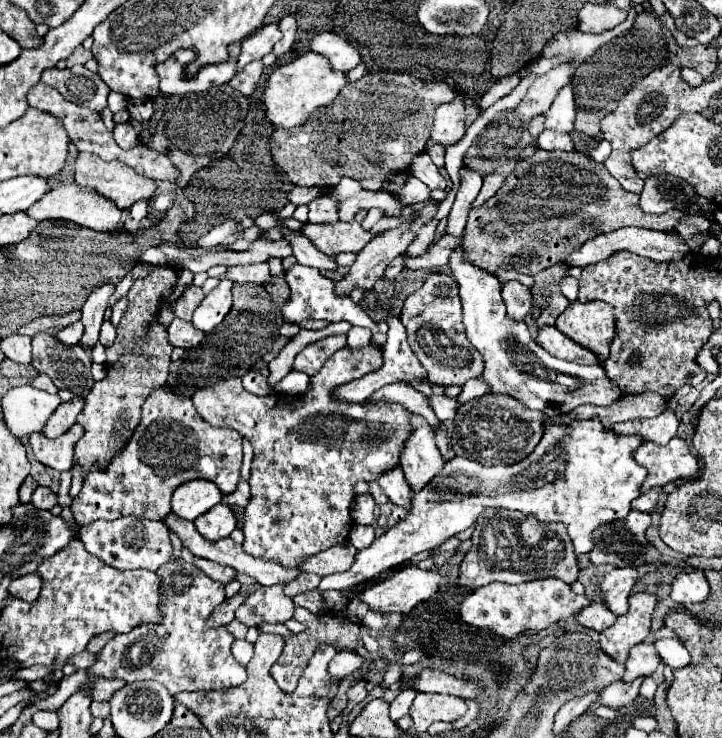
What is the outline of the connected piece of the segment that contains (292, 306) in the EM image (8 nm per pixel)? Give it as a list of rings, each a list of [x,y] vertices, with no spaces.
[[[294,265],[288,273],[286,273],[286,281],[290,285],[290,299],[282,303],[282,315],[286,321],[302,321],[302,319],[324,319],[328,323],[334,321],[348,321],[352,325],[360,325],[360,327],[374,327],[374,321],[370,317],[370,313],[354,303],[350,297],[336,297],[334,295],[334,281],[324,277],[320,271],[316,271],[314,267],[304,267],[304,265]]]

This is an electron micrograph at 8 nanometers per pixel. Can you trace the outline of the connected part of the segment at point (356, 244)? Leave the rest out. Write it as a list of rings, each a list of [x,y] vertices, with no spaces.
[[[404,205],[402,215],[388,217],[384,215],[370,231],[362,229],[356,219],[352,221],[334,221],[334,223],[304,223],[300,233],[308,237],[316,249],[320,249],[326,255],[338,255],[338,253],[360,253],[364,245],[374,239],[376,235],[384,233],[384,229],[400,227],[400,223],[410,223],[416,215],[416,205]]]

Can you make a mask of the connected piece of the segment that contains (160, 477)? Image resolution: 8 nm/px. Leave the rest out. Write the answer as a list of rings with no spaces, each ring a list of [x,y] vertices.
[[[166,387],[156,389],[150,397],[146,399],[142,407],[142,421],[136,427],[132,439],[124,447],[122,453],[112,459],[112,463],[106,467],[106,471],[92,469],[88,477],[84,479],[82,491],[74,497],[72,501],[72,513],[74,519],[80,525],[94,523],[98,519],[118,519],[126,515],[142,517],[142,519],[152,519],[152,521],[162,521],[164,515],[170,511],[170,497],[174,489],[186,481],[192,479],[208,479],[220,487],[224,495],[230,495],[236,491],[238,481],[240,481],[240,465],[242,465],[242,437],[234,429],[216,429],[208,425],[194,409],[192,401],[188,397],[180,397]]]

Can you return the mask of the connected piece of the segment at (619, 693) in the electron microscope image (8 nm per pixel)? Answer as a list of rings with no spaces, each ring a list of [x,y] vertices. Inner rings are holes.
[[[638,677],[638,679],[630,681],[630,683],[626,683],[626,681],[616,681],[616,683],[608,685],[608,687],[600,693],[598,701],[590,707],[590,711],[594,711],[598,705],[606,705],[606,707],[612,707],[612,709],[626,707],[628,703],[632,703],[632,701],[638,697],[638,689],[640,689],[642,681],[644,681],[644,677]]]

